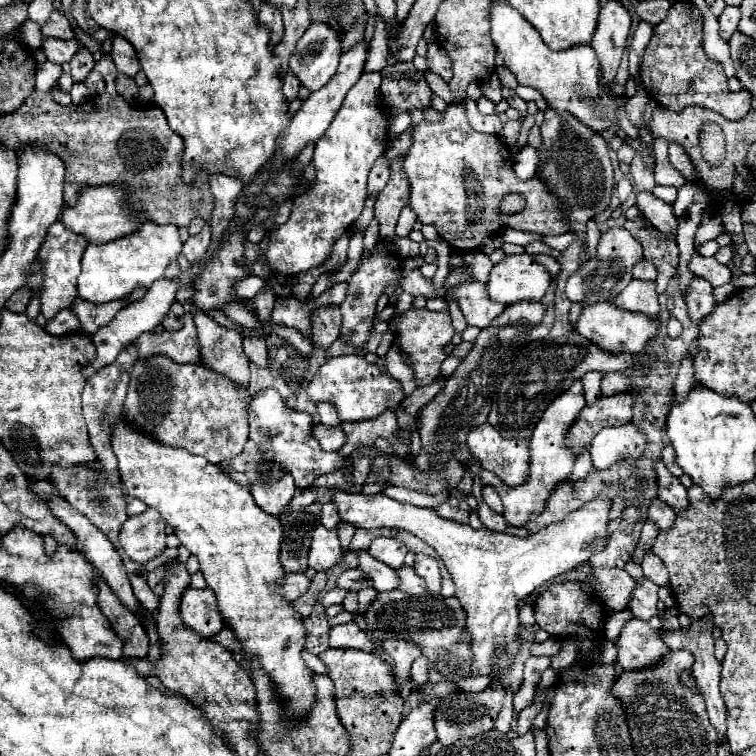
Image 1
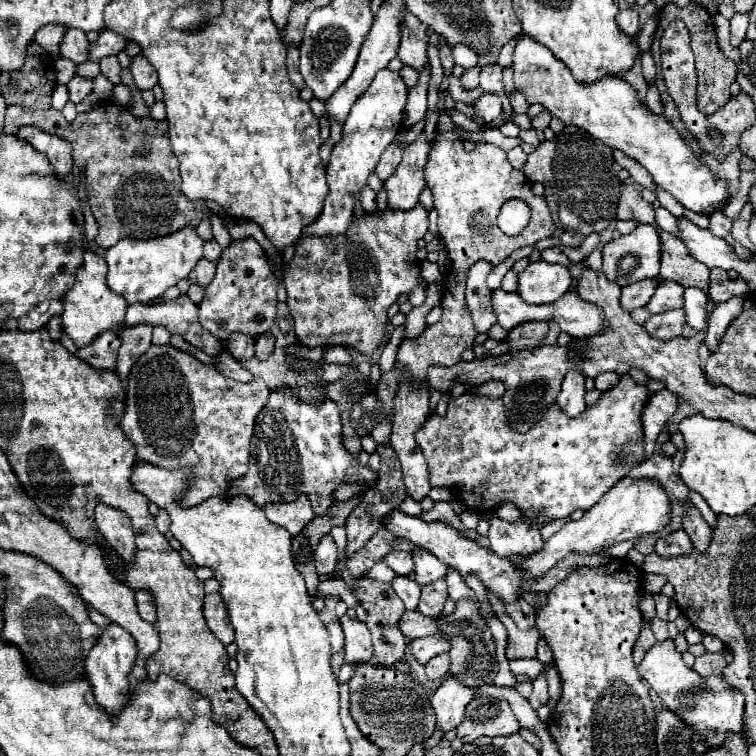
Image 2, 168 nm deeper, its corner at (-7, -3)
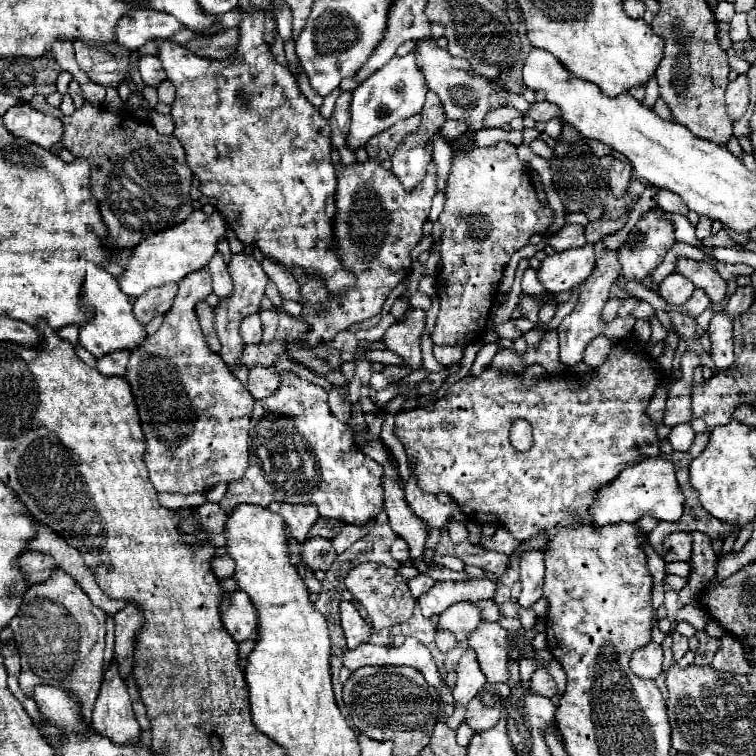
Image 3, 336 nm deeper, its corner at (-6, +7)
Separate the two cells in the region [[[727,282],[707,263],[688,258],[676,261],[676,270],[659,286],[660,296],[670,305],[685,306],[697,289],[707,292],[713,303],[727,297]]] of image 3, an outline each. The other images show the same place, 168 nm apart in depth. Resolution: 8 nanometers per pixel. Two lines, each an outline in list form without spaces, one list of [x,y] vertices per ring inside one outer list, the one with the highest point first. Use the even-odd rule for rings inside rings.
[[[679,258],[676,261],[675,271],[691,280],[695,288],[706,291],[713,303],[723,301],[727,297],[728,284],[726,280],[722,279],[721,275],[707,263]]]
[[[676,271],[665,277],[659,286],[661,298],[673,306],[685,306],[696,290],[691,280]]]

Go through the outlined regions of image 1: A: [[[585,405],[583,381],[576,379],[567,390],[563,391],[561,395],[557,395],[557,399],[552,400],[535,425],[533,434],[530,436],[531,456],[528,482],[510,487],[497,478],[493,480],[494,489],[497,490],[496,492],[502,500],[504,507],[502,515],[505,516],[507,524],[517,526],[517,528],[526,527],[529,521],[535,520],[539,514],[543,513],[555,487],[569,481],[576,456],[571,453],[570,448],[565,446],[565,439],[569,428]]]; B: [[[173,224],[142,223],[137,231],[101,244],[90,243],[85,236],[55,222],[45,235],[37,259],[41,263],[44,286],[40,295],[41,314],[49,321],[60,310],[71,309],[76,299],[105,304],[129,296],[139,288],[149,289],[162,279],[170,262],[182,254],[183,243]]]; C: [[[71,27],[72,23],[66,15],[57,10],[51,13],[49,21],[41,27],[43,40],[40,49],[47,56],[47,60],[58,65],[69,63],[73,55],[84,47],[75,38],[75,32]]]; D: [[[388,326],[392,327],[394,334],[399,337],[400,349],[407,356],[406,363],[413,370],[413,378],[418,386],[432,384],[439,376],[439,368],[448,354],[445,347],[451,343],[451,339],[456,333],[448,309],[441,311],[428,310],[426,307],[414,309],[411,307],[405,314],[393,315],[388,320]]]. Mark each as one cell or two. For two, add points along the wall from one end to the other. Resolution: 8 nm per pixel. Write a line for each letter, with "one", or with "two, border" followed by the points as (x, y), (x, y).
A: one
B: two, border (90, 243), (84, 249), (81, 256), (81, 268), (76, 282), (77, 294), (80, 298)
C: two, border (43, 38), (46, 36), (58, 39), (74, 38)
D: one

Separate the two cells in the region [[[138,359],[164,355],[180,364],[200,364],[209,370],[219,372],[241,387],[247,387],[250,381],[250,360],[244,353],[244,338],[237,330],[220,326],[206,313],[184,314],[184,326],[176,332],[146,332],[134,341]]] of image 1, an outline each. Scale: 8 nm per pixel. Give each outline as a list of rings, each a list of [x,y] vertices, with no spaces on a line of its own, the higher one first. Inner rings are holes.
[[[206,313],[193,314],[198,333],[201,365],[219,372],[241,387],[250,381],[250,360],[244,353],[244,338],[237,330],[220,326]]]
[[[184,314],[184,326],[176,332],[146,332],[134,341],[138,359],[149,359],[152,356],[164,355],[180,364],[200,364],[201,354],[194,315]]]

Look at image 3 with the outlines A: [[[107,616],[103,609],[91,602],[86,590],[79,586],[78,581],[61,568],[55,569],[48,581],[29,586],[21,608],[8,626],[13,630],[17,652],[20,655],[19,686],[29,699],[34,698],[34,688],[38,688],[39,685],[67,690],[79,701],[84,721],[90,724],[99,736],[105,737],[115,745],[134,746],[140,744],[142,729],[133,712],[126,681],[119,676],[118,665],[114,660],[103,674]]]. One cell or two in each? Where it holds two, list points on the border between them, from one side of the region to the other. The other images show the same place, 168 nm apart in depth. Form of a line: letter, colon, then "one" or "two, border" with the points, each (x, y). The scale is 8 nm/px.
A: two, border (104, 674), (92, 707), (90, 724)

